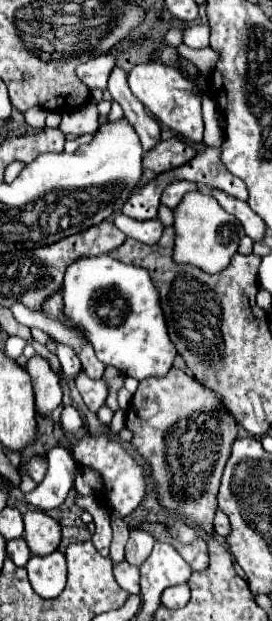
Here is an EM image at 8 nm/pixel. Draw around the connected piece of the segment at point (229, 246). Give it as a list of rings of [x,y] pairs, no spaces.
[[[188,192],[182,204],[174,208],[174,230],[176,238],[172,260],[176,260],[176,264],[192,264],[206,274],[222,272],[238,252],[238,244],[244,238],[244,228],[240,228],[240,222],[228,214],[216,198],[204,192]]]

